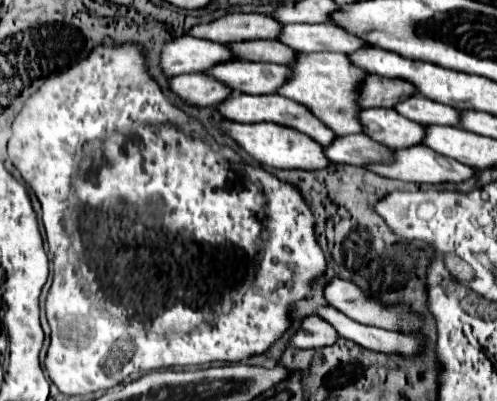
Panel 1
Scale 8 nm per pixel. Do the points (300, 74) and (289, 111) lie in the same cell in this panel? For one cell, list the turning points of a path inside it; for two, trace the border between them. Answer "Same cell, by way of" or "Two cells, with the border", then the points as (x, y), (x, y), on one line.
Two cells, with the border (275, 92), (282, 97), (287, 97), (307, 107), (307, 110), (310, 110), (311, 114), (318, 118), (319, 122), (322, 122), (323, 126), (326, 127)

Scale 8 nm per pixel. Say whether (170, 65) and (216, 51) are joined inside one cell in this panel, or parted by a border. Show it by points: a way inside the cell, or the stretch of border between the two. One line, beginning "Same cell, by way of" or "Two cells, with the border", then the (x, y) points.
Same cell, by way of (169, 60)

